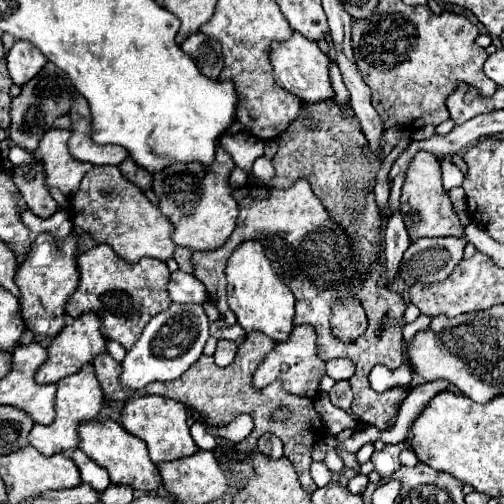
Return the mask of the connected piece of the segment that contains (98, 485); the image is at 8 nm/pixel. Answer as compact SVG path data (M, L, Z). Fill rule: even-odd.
M74 450L72 452L72 460L76 462L78 470L80 470L80 476L82 476L82 482L90 484L92 488L96 488L98 492L104 492L108 486L110 486L110 478L108 478L108 472L104 468L100 468L98 464L94 464L94 460L90 460L82 450Z

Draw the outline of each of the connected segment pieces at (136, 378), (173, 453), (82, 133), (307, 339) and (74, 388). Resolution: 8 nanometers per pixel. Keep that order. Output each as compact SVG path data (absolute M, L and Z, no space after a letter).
M172 302L168 310L156 314L140 334L140 340L126 352L122 360L120 382L132 390L142 388L150 382L176 380L190 368L202 354L208 340L208 318L200 304L176 304Z
M136 396L136 398L128 398L122 406L124 430L146 442L150 460L154 464L164 462L164 460L178 460L178 458L192 456L198 452L198 446L194 444L186 422L188 422L188 412L184 404L176 400L168 400L164 396L142 396L142 398Z
M76 96L76 104L72 104L72 112L68 112L72 118L72 136L68 140L68 150L76 160L84 160L96 166L104 164L120 164L128 152L122 146L100 146L92 142L90 124L92 116L88 110L88 102L82 96Z
M294 326L292 336L286 342L276 342L272 352L258 364L254 376L252 376L252 386L256 390L266 388L274 380L282 382L282 388L290 394L296 396L306 396L306 398L316 398L318 394L318 382L324 376L324 362L316 354L316 332L312 326Z
M86 364L80 372L66 376L58 382L56 400L54 400L56 418L48 426L42 426L42 424L32 426L30 446L34 446L42 456L52 456L56 452L66 452L70 448L76 448L78 446L78 424L84 420L96 418L100 412L100 404L104 404L102 388L94 376L94 368L90 364Z

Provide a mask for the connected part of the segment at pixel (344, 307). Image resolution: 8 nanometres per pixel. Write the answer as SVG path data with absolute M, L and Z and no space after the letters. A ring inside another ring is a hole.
M350 296L344 302L336 300L336 304L332 304L330 324L332 324L332 334L338 340L352 342L360 334L364 334L364 330L368 326L368 318L366 318L364 308L356 300L356 296Z

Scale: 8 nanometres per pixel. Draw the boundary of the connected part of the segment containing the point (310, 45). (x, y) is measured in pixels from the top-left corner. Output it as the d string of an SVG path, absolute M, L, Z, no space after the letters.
M292 30L292 36L284 42L270 44L270 64L274 68L274 80L278 86L286 88L288 92L300 96L304 102L320 102L334 96L330 78L328 78L328 56L318 48L314 40L300 36L300 32Z

